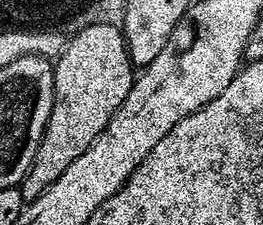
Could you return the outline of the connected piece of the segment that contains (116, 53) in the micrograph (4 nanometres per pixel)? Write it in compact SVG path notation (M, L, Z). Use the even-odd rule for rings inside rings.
M92 20L68 39L68 45L55 59L52 75L52 107L38 152L34 156L28 174L21 180L19 191L25 203L33 202L48 189L90 144L110 124L110 116L118 112L122 100L132 87L134 67L124 44L124 31L111 20Z

